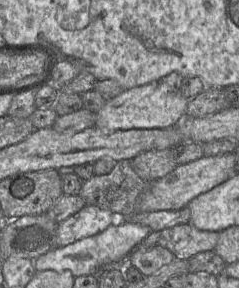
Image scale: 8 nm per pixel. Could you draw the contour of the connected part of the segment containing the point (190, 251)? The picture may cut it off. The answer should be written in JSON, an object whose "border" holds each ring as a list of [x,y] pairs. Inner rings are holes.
{"border":[[[188,223],[151,232],[137,247],[162,246],[175,258],[188,261],[199,253],[214,251],[218,237],[219,232],[201,231]]]}

